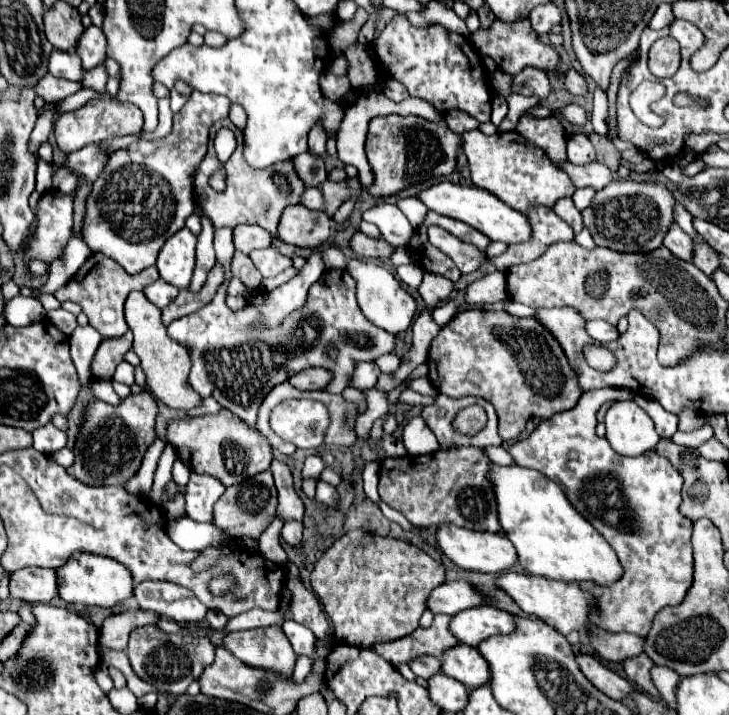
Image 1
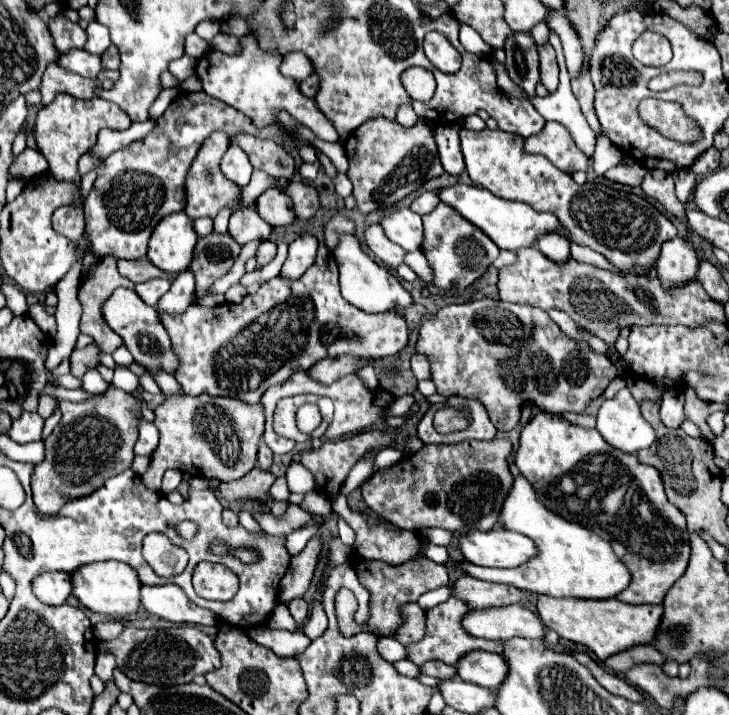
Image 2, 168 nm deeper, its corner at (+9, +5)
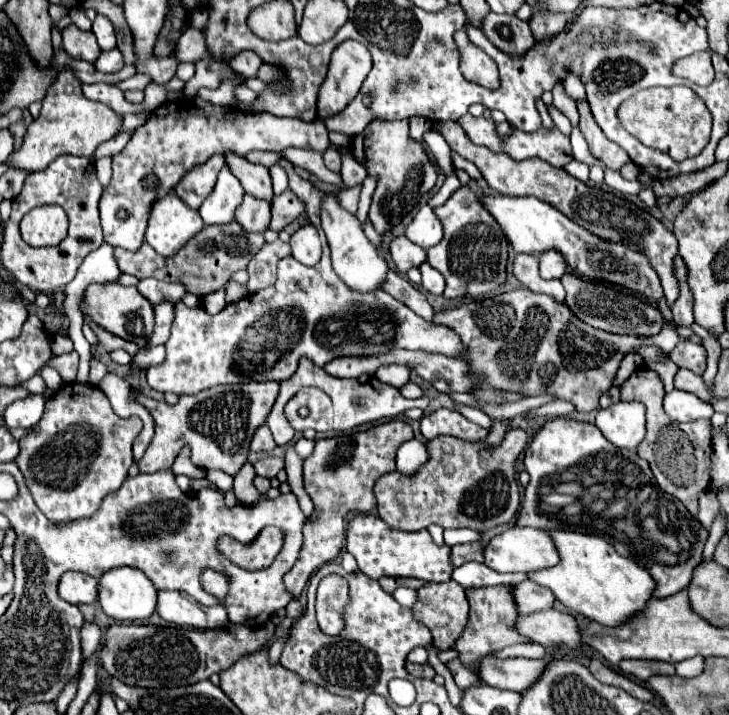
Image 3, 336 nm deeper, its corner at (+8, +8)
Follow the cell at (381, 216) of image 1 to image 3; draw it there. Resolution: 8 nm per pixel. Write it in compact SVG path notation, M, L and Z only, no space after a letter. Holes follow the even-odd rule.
M423 205L419 209L419 213L415 215L413 223L407 227L405 235L421 245L421 247L433 247L437 245L441 239L443 239L443 225L439 221L439 217L435 215L435 211L429 207L429 205Z

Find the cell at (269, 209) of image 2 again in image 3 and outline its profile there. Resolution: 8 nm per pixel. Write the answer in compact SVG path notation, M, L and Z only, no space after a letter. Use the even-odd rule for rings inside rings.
M225 153L227 165L231 169L231 173L241 181L243 189L259 199L273 199L273 189L271 189L271 177L269 177L269 169L263 165L255 165L249 163L245 157L237 155L237 153Z

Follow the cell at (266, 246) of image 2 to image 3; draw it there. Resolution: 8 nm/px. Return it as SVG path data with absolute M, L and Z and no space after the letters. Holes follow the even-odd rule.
M281 239L267 243L247 267L247 273L249 273L247 289L249 289L249 293L257 293L259 289L273 285L275 275L277 275L277 263L287 255L291 255L289 243L285 243Z

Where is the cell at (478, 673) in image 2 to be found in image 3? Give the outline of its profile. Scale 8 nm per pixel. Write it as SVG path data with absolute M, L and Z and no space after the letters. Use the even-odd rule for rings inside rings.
M485 659L481 663L479 677L491 687L523 693L543 675L545 667L545 659Z

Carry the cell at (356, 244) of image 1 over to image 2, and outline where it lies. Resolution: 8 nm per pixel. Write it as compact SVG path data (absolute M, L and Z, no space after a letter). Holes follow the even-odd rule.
M370 224L368 228L366 228L366 232L364 232L364 238L366 238L366 246L374 252L374 256L378 258L378 260L382 260L386 266L390 266L390 268L398 268L402 262L404 262L404 250L398 246L398 244L394 244L394 242L390 242L386 236L384 236L384 232L382 232L382 228L378 226L378 224Z

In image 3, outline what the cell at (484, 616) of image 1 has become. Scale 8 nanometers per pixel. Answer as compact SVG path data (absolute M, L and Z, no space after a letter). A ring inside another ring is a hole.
M557 609L521 615L517 631L543 647L569 647L573 651L583 645L577 619L571 613L561 613Z

